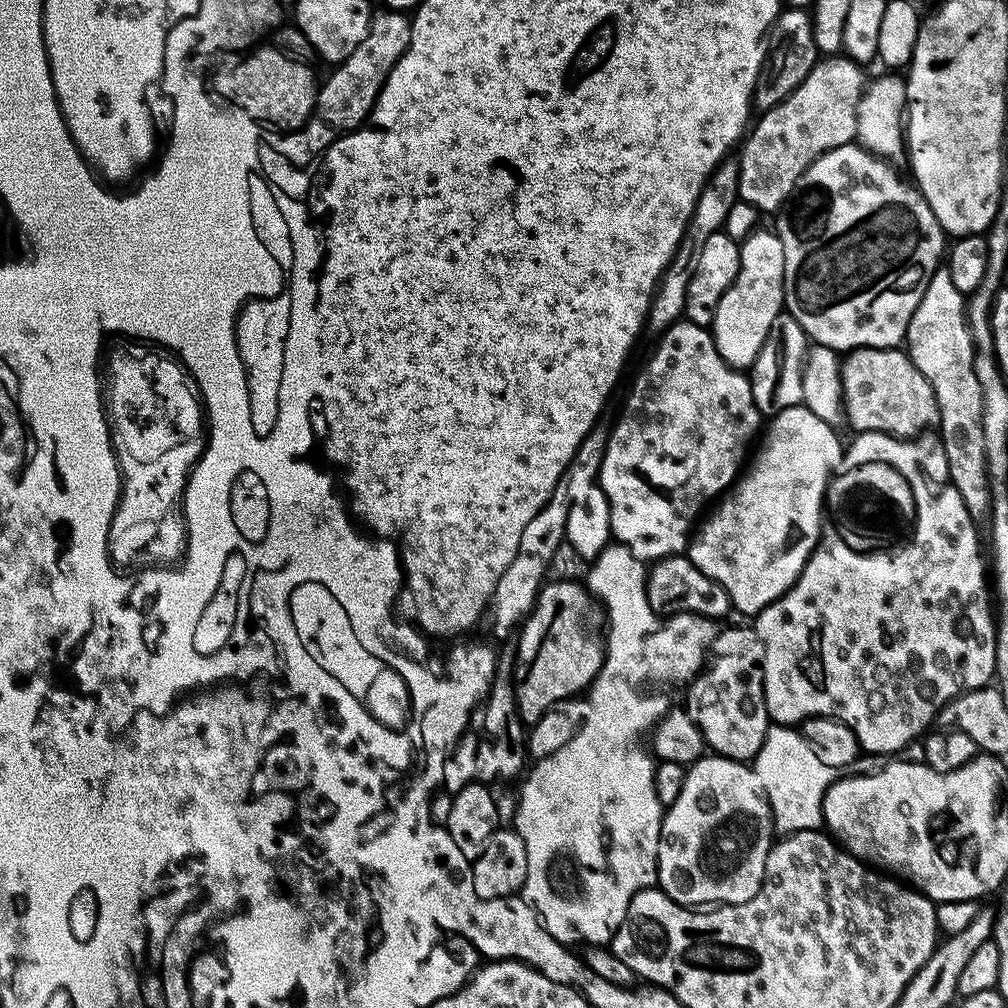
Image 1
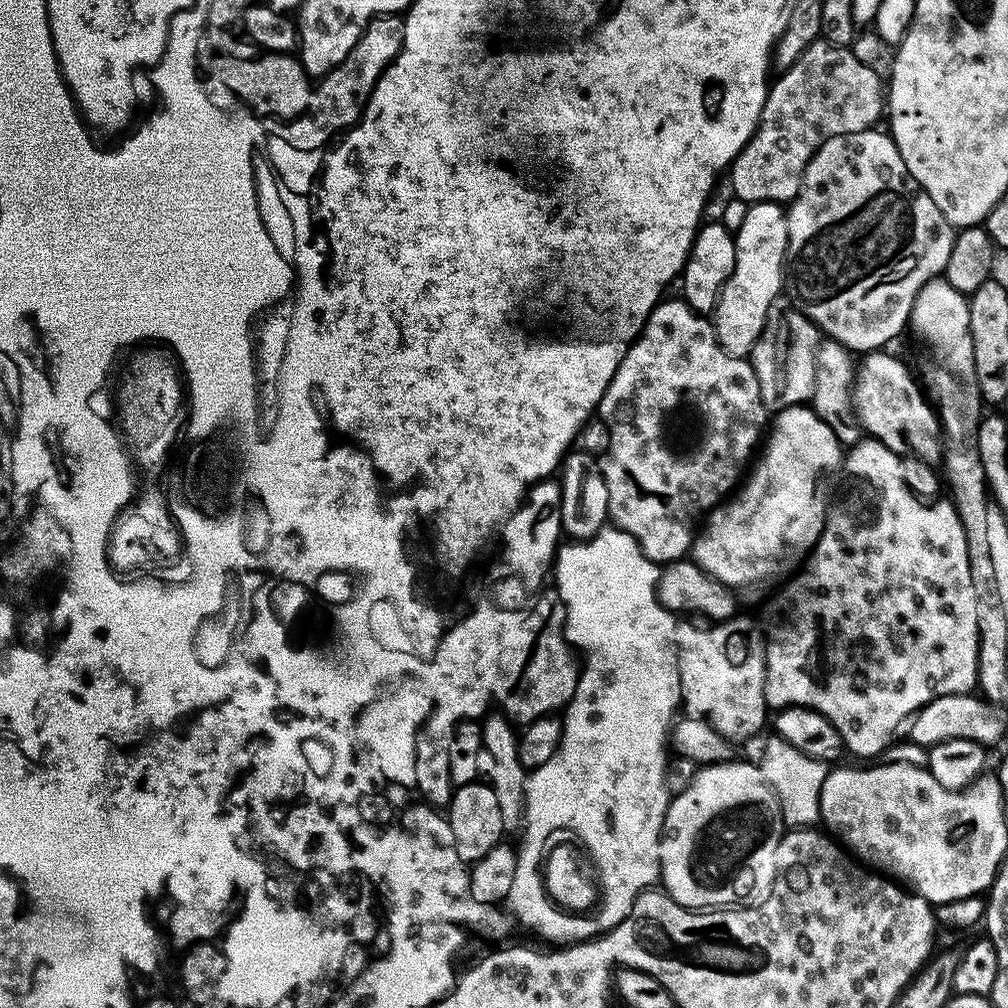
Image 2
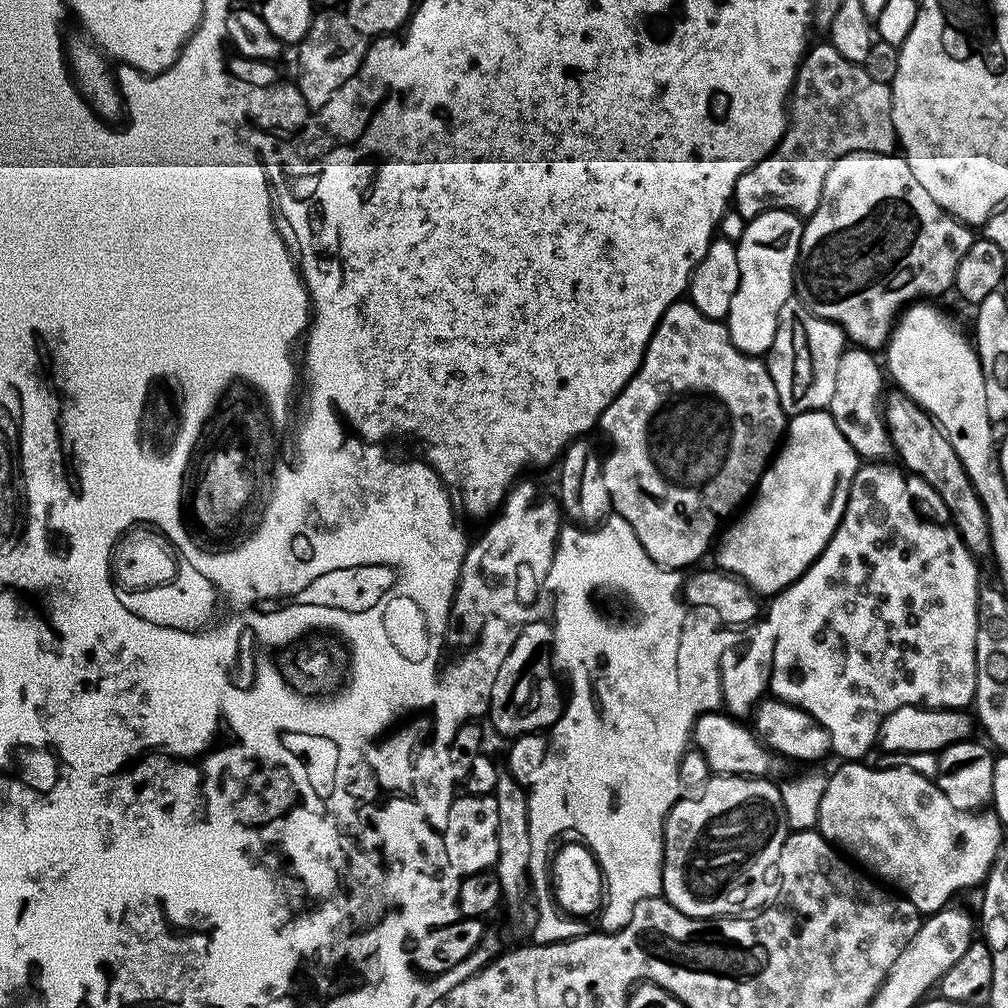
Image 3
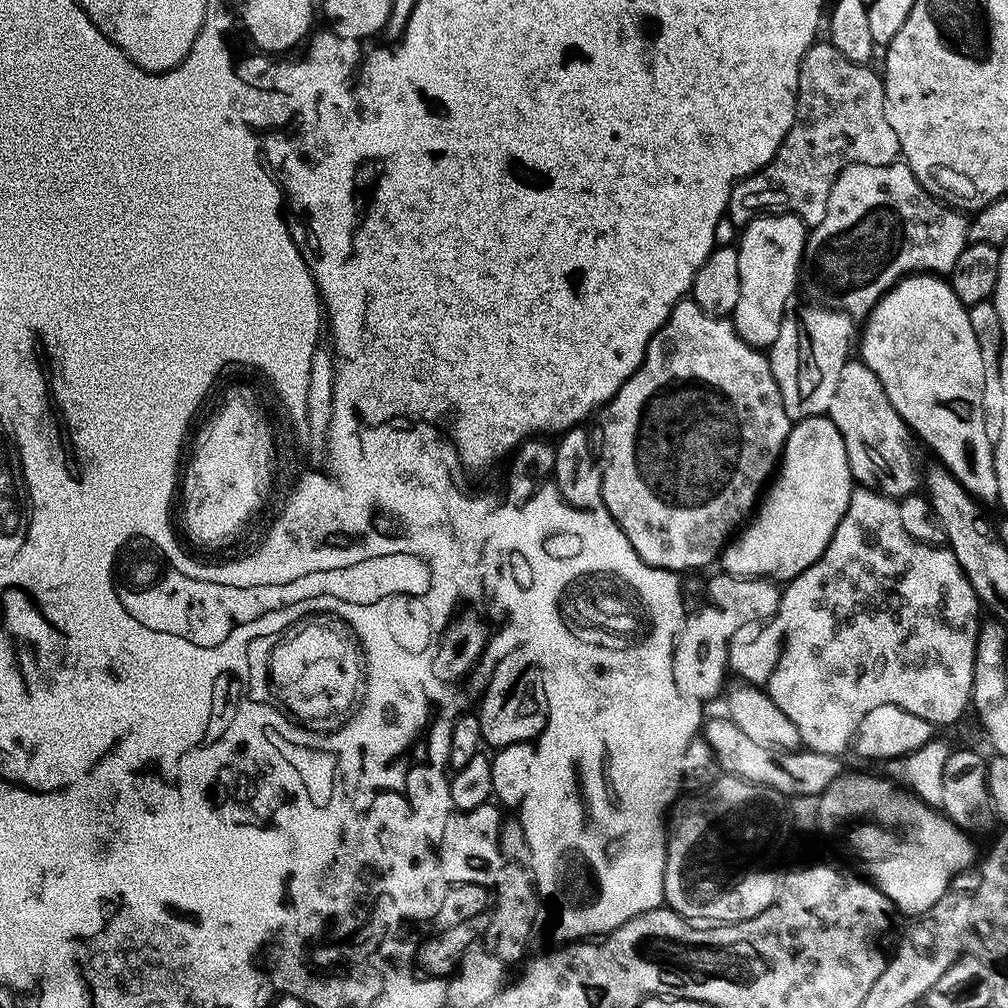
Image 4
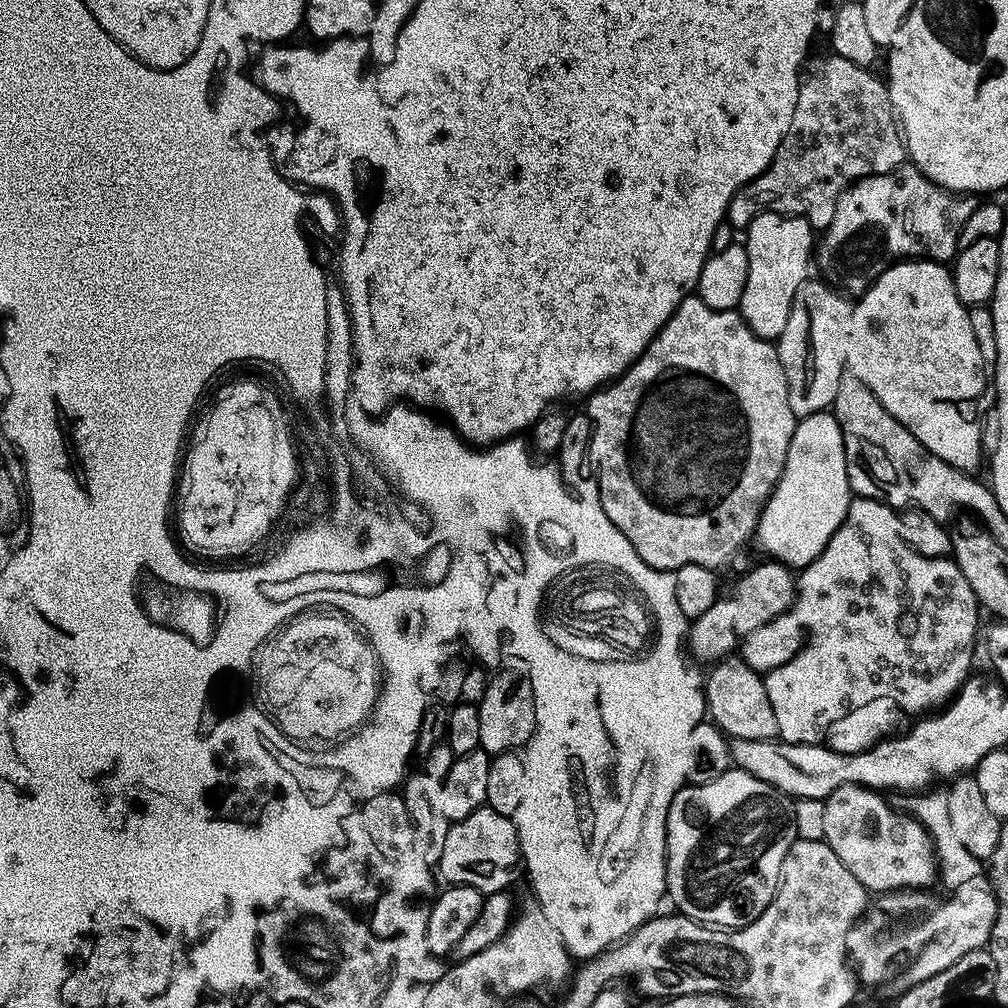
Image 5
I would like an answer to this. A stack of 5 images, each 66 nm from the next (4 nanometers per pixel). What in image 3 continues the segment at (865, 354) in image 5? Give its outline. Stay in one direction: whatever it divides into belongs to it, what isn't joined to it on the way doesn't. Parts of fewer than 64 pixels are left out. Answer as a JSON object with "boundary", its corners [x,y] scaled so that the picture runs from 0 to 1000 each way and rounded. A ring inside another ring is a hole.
{"boundary":[[[906,300],[894,309],[886,320],[883,332],[876,346],[876,360],[880,372],[890,386],[920,409],[933,422],[937,432],[940,434],[942,442],[949,448],[953,442],[974,442],[986,439],[986,421],[980,417],[978,409],[978,390],[975,387],[974,365],[965,338],[952,330],[952,325],[933,306],[921,302],[925,300]]]}

